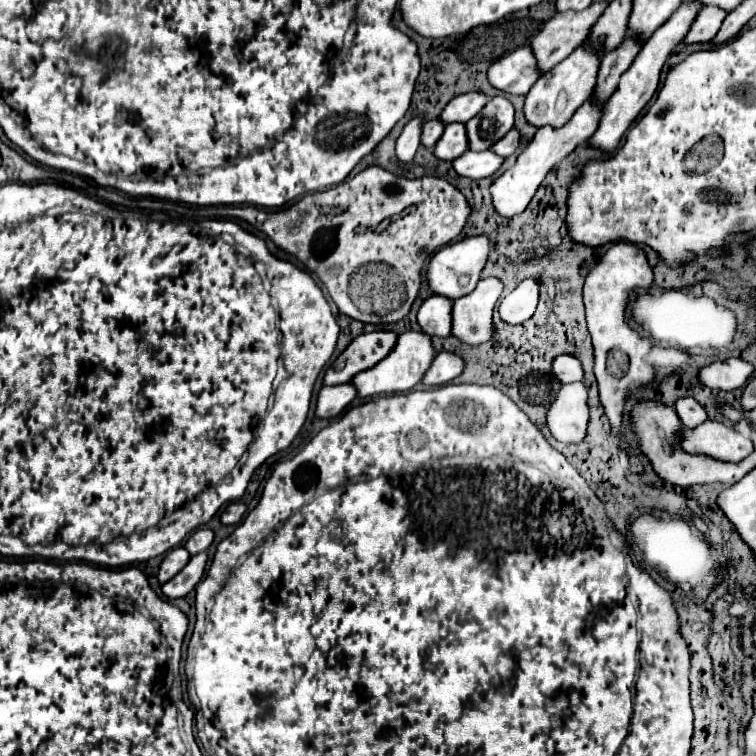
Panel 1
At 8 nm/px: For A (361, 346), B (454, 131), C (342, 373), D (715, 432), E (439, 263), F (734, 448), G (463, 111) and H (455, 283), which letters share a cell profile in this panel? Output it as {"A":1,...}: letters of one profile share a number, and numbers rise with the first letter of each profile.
{"A":1,"B":2,"C":1,"D":3,"E":4,"F":3,"G":5,"H":4}

